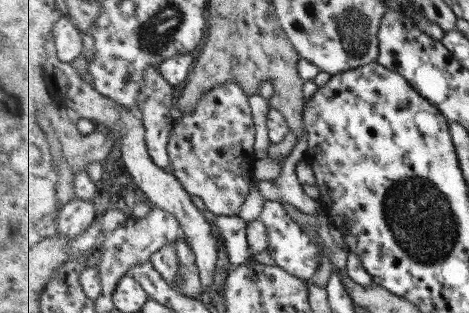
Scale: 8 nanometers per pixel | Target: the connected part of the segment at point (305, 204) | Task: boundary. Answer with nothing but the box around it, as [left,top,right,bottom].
[257,131,322,215]

